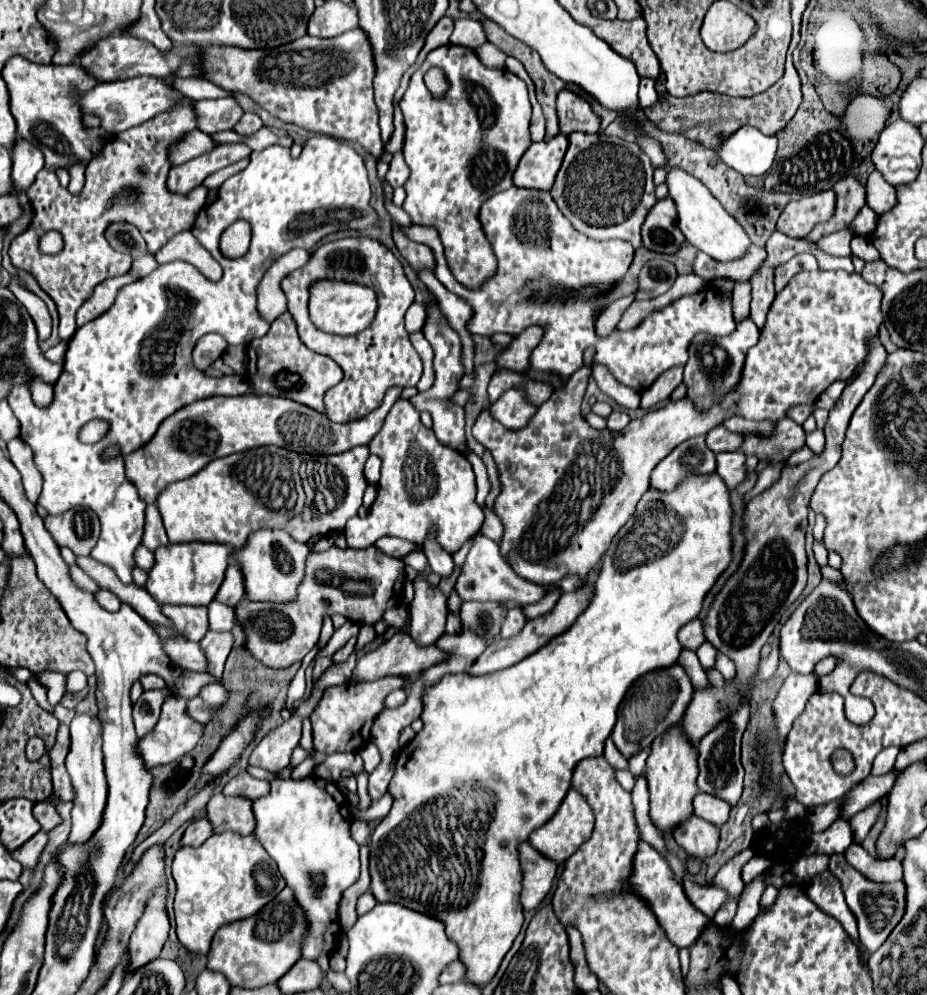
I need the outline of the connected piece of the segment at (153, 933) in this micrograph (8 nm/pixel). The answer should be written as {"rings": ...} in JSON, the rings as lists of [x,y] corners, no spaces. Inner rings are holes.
{"rings":[[[166,886],[158,888],[156,896],[150,898],[146,912],[142,914],[140,922],[136,924],[136,930],[132,932],[128,946],[126,976],[134,974],[138,968],[160,958],[160,950],[168,938],[170,928],[164,904],[166,904]]]}

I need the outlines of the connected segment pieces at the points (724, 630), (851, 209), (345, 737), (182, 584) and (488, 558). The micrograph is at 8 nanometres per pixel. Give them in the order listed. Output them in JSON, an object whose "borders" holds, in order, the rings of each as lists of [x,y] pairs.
{"borders":[[[[872,340],[870,356],[864,362],[862,372],[850,380],[844,388],[842,396],[836,400],[834,408],[830,410],[830,418],[824,426],[826,446],[820,456],[812,456],[808,462],[796,466],[784,466],[780,480],[774,482],[772,488],[760,492],[746,504],[746,556],[738,572],[726,582],[722,592],[716,596],[712,610],[704,620],[706,640],[714,644],[720,652],[724,652],[730,660],[736,662],[738,674],[736,684],[738,688],[746,690],[750,686],[752,676],[758,670],[760,662],[760,648],[768,642],[770,634],[782,620],[782,614],[800,598],[802,590],[806,588],[806,526],[808,526],[808,506],[810,496],[818,484],[818,480],[838,464],[840,450],[844,442],[844,434],[850,422],[852,412],[860,404],[862,396],[874,384],[882,364],[886,362],[886,350],[882,348],[880,340]]],[[[846,176],[842,180],[838,180],[838,184],[834,184],[834,192],[836,192],[836,204],[838,210],[834,212],[832,220],[828,220],[826,224],[818,224],[818,228],[814,228],[814,232],[806,238],[806,240],[818,240],[824,234],[848,228],[850,222],[854,220],[854,216],[864,208],[866,204],[866,188],[864,184],[854,178],[854,176]]],[[[382,678],[376,682],[346,682],[340,686],[330,686],[322,692],[322,698],[318,706],[314,708],[310,722],[314,732],[314,748],[324,754],[342,752],[342,750],[358,750],[370,740],[370,724],[374,722],[374,716],[384,710],[384,698],[396,690],[402,688],[404,680],[398,678]]],[[[182,542],[182,544],[166,544],[156,552],[156,564],[148,572],[146,590],[158,600],[158,604],[192,604],[192,606],[208,606],[228,568],[228,560],[232,556],[232,548],[216,542]]],[[[478,536],[476,538],[472,550],[468,552],[466,562],[462,564],[462,574],[458,576],[458,580],[454,584],[454,590],[458,592],[462,602],[468,602],[468,600],[478,600],[478,602],[488,602],[488,600],[508,602],[508,600],[516,600],[520,604],[532,604],[532,602],[538,602],[540,598],[544,598],[544,594],[546,594],[546,590],[542,586],[532,584],[528,580],[522,580],[510,568],[510,564],[502,558],[498,546],[486,536]]]]}

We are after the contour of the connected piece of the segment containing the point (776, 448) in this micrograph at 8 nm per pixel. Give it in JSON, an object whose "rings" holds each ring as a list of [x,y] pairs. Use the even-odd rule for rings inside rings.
{"rings":[[[782,418],[776,424],[776,430],[770,438],[758,438],[758,436],[744,436],[742,452],[746,456],[756,454],[760,460],[770,458],[770,464],[776,464],[780,460],[786,460],[794,450],[804,446],[804,430],[800,424],[794,424],[790,418]]]}

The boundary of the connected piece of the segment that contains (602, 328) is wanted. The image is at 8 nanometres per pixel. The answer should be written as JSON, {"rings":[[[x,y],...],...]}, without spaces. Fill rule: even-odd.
{"rings":[[[634,294],[622,297],[600,312],[596,319],[596,333],[599,336],[604,337],[613,331],[616,328],[623,312],[634,300]]]}

